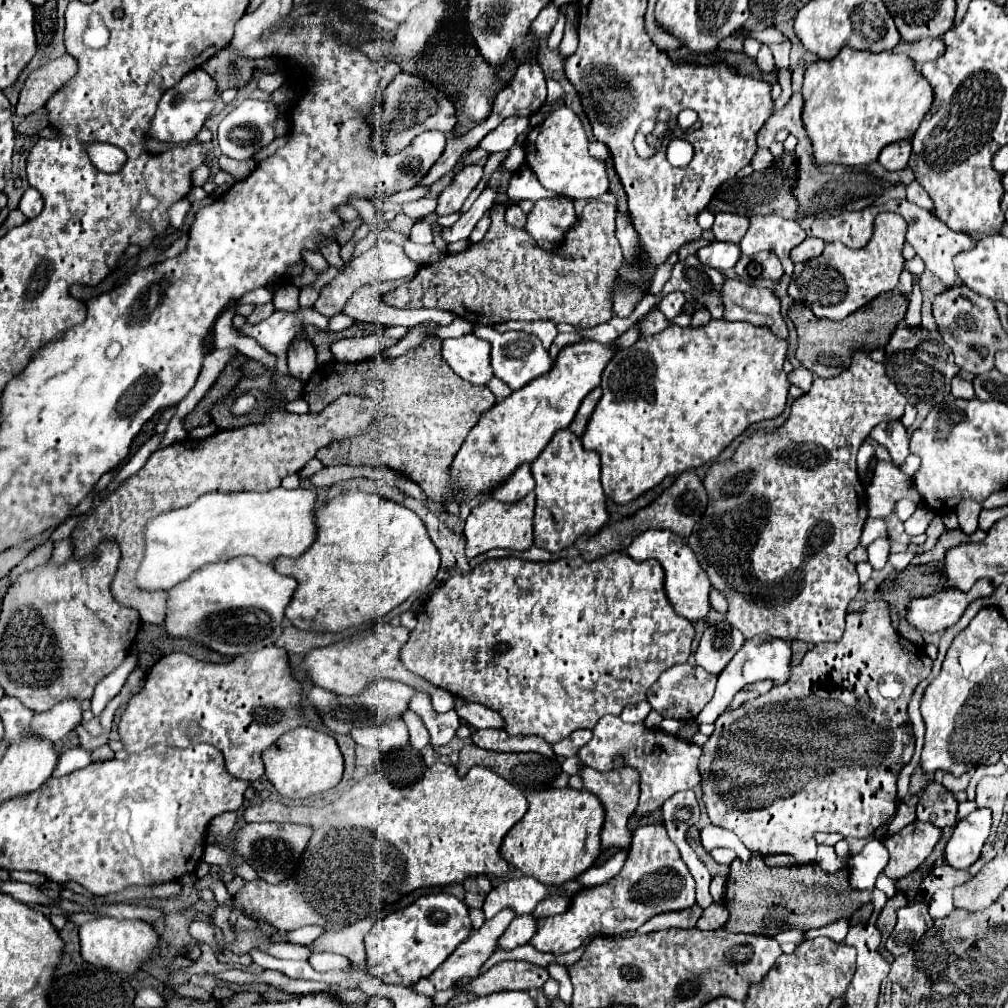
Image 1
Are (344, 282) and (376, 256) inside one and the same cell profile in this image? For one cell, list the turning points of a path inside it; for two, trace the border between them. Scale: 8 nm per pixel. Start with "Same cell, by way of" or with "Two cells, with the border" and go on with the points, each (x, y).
Same cell, by way of (361, 273)

